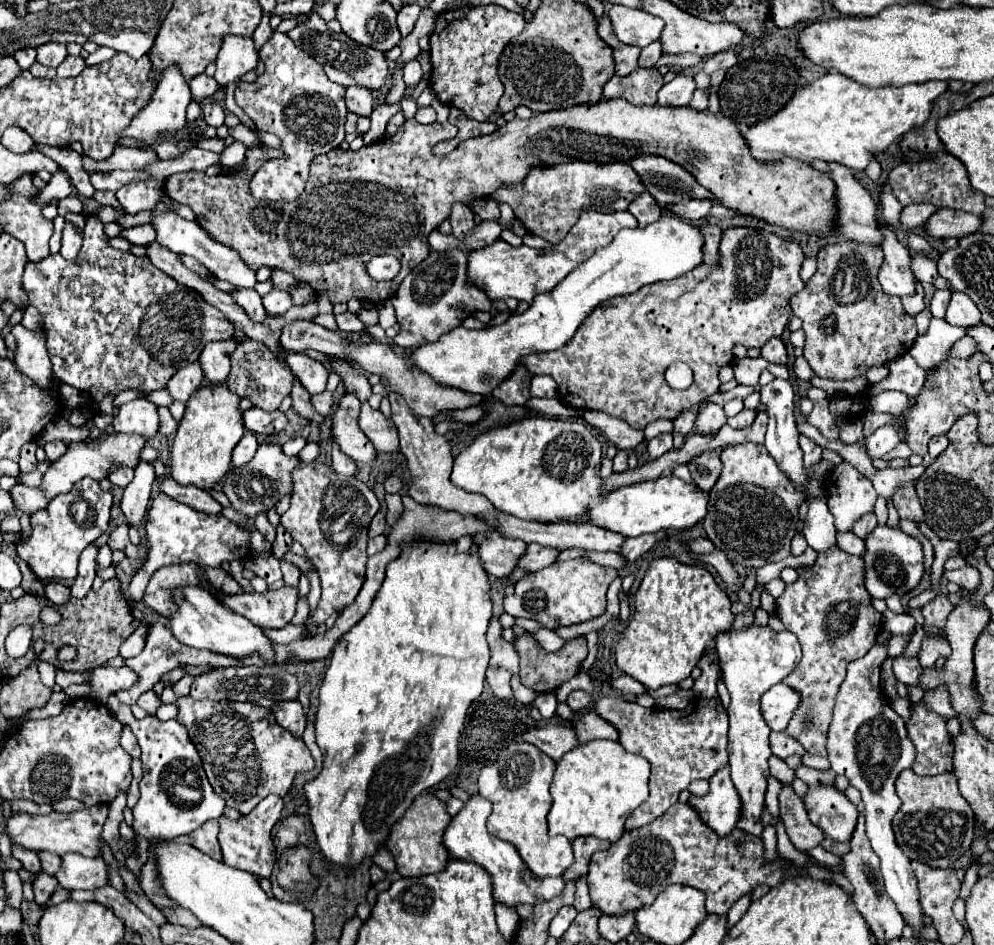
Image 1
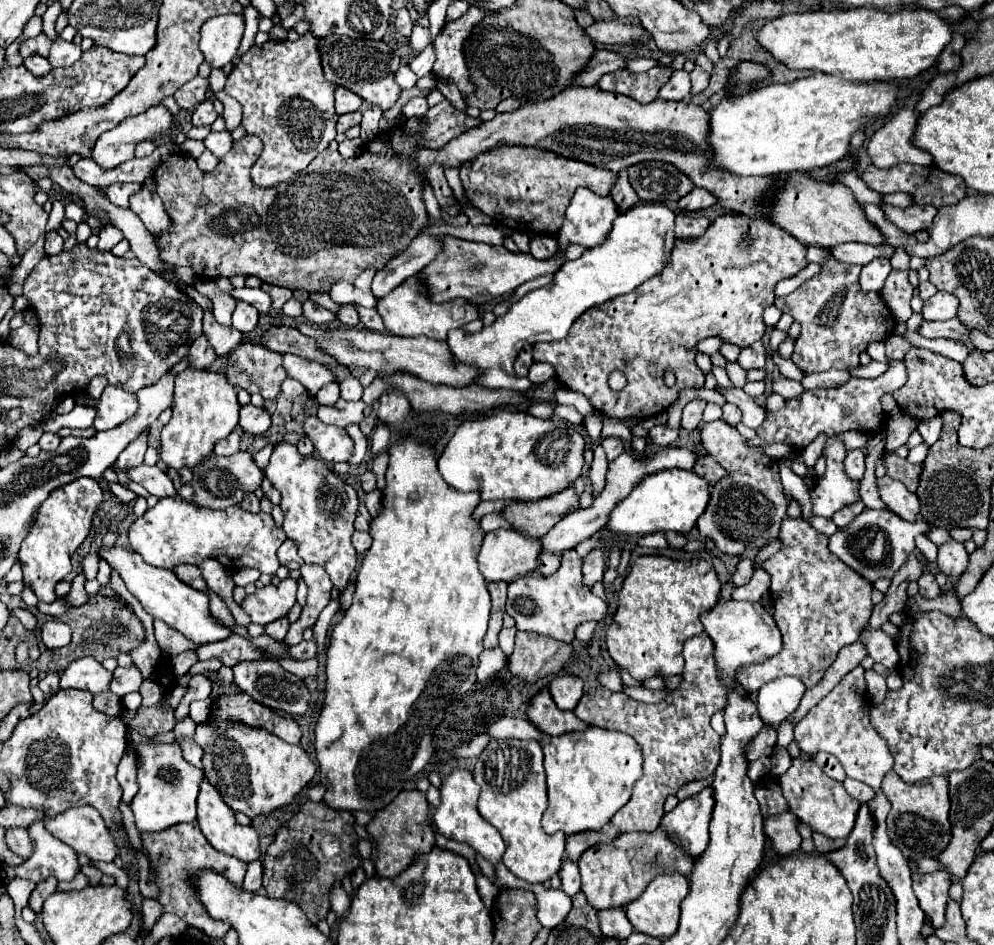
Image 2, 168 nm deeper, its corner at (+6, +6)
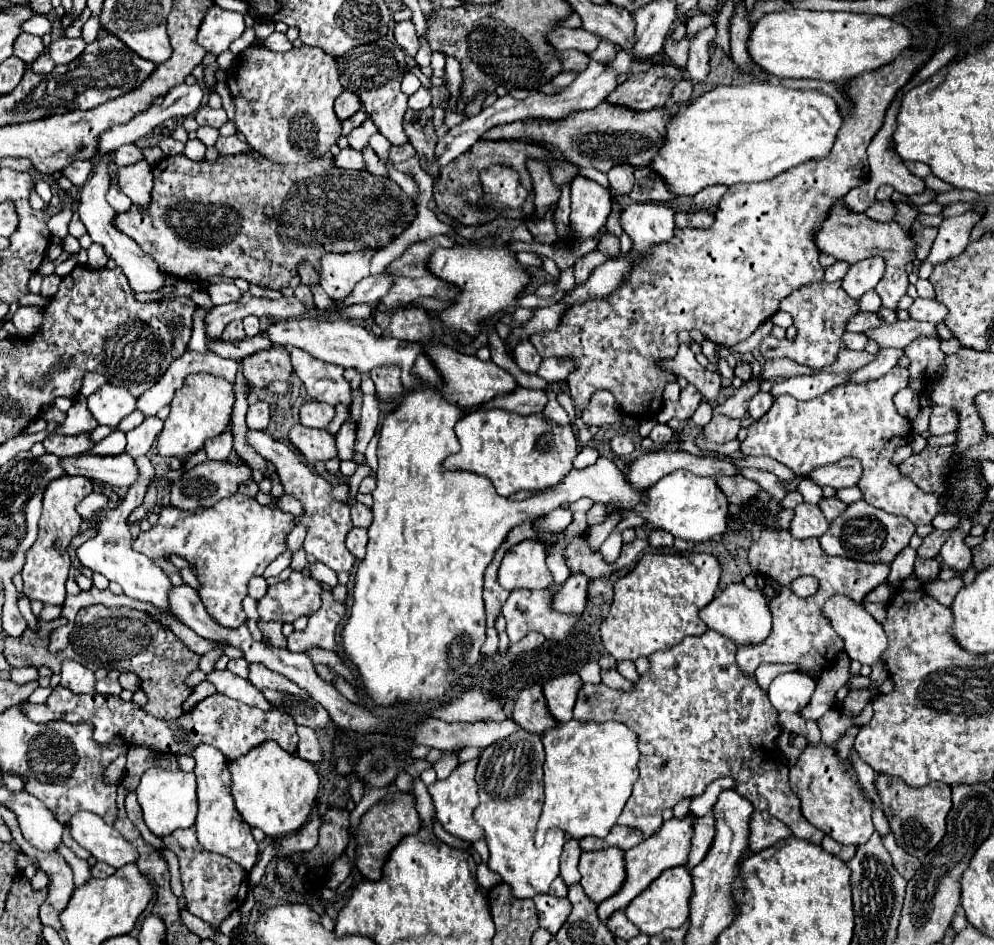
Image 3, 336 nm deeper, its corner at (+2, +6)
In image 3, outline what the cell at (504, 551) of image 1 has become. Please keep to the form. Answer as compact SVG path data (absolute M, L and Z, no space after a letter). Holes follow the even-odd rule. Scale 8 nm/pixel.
M523 541L511 547L499 567L499 585L513 589L551 589L553 577L545 565L545 549L539 541Z

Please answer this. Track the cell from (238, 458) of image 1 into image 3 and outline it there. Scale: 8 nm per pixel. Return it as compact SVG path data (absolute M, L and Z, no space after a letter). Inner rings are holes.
M223 431L223 435L209 439L209 443L203 447L207 453L207 459L225 461L233 451L233 435L229 431Z

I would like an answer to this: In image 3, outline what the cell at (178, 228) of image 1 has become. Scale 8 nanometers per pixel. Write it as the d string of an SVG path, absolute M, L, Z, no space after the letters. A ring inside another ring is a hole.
M137 161L135 165L127 165L115 171L115 181L121 191L133 201L137 207L145 207L151 199L153 173L145 161Z

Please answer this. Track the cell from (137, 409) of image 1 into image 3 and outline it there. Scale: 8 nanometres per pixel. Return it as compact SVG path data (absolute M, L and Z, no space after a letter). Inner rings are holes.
M111 383L101 385L95 393L87 397L87 407L91 415L99 421L99 425L109 427L117 427L125 415L135 411L135 403L137 399L125 387L117 387Z

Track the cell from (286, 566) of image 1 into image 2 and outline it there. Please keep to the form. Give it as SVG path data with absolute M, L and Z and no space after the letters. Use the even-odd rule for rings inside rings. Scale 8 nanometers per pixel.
M287 539L287 541L279 547L277 557L279 557L279 563L281 563L281 565L285 565L285 563L289 563L289 561L297 561L297 563L301 563L299 553L297 553L297 545L295 545L291 539Z

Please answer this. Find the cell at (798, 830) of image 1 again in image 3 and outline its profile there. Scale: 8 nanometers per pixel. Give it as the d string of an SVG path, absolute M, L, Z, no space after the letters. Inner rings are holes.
M755 811L749 823L749 851L757 853L789 835L791 831L779 819L767 815L767 811Z

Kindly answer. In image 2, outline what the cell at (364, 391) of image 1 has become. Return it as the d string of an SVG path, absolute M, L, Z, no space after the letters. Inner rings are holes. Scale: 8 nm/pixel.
M285 325L271 327L265 333L263 345L277 351L277 353L295 353L295 355L323 363L325 367L331 369L337 383L341 383L347 375L351 375L349 367L339 367L335 363L335 359L331 359L331 355L323 355L323 351L319 351L319 347L315 347L315 339L307 339L299 329L285 327Z

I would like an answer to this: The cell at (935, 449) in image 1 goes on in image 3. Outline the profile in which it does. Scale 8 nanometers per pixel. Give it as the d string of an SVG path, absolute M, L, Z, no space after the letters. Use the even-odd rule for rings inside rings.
M935 405L929 421L929 431L931 435L945 435L951 431L957 431L959 427L959 415L955 409L945 407L945 405Z

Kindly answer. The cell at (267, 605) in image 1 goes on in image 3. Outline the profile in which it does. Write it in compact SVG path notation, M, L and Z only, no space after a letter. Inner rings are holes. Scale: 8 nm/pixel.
M293 571L287 581L269 587L267 595L257 601L261 621L295 623L299 617L309 617L321 607L321 583Z

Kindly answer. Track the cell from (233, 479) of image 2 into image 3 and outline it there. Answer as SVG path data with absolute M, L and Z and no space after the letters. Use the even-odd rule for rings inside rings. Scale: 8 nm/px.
M207 461L207 463L199 463L193 469L185 471L185 475L175 481L171 485L171 497L169 497L169 505L175 509L183 509L183 511L195 511L199 507L211 507L217 501L231 497L237 493L237 487L241 483L245 483L247 479L251 479L251 469L233 461Z

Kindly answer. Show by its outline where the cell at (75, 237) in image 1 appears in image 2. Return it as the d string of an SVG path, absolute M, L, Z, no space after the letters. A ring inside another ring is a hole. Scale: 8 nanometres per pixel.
M51 231L45 239L45 253L47 255L59 255L63 251L63 239L57 231Z

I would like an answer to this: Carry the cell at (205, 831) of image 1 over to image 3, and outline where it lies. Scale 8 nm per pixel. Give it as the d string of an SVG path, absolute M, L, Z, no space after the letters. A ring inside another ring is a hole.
M195 827L177 829L171 835L163 837L163 843L167 845L167 849L171 849L179 857L183 895L187 899L187 909L217 929L217 925L229 913L239 909L239 905L245 901L247 891L249 891L247 871L241 871L241 867L235 861L231 861L223 855L215 855L215 853L209 853L203 847L199 847Z

